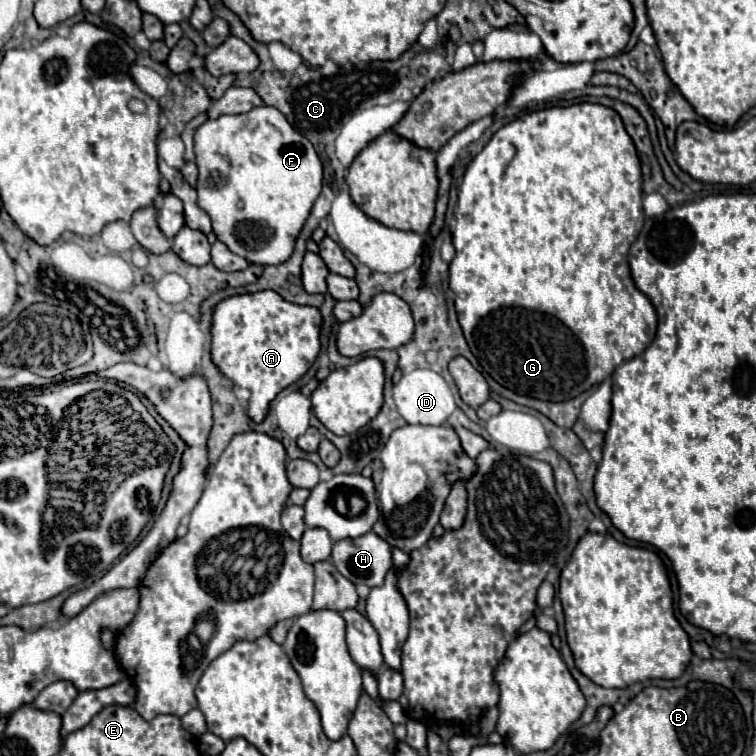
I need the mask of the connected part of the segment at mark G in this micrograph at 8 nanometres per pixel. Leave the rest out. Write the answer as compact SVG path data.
M577 103L577 105L571 105L571 107L551 107L551 109L541 109L541 111L535 111L535 113L527 113L519 119L515 119L513 123L501 127L493 137L491 141L483 147L483 151L471 161L471 165L467 167L465 171L465 177L463 177L463 183L461 183L461 193L459 193L459 201L457 201L457 223L455 223L455 231L453 231L453 245L455 245L455 259L451 261L449 265L449 287L455 291L455 309L459 313L459 323L463 327L463 333L465 333L465 339L473 351L473 355L479 359L481 367L497 381L501 383L503 387L519 393L519 395L529 395L529 397L535 397L535 399L543 399L543 401L567 401L567 399L573 399L573 379L575 379L575 397L581 395L583 391L591 389L593 385L601 383L603 379L607 379L617 365L621 365L623 361L639 355L645 351L645 347L651 343L651 333L649 329L655 327L657 331L657 313L653 309L653 303L649 301L649 297L645 297L637 287L635 287L635 281L631 277L631 271L629 271L629 263L627 263L627 253L629 253L629 247L631 243L637 239L641 227L643 227L643 221L645 221L645 213L643 213L643 177L641 177L641 163L639 163L639 157L637 157L637 151L635 151L635 145L631 141L631 137L627 135L625 127L623 127L623 121L621 117L609 109L609 107L603 107L603 105L593 105L593 103Z

